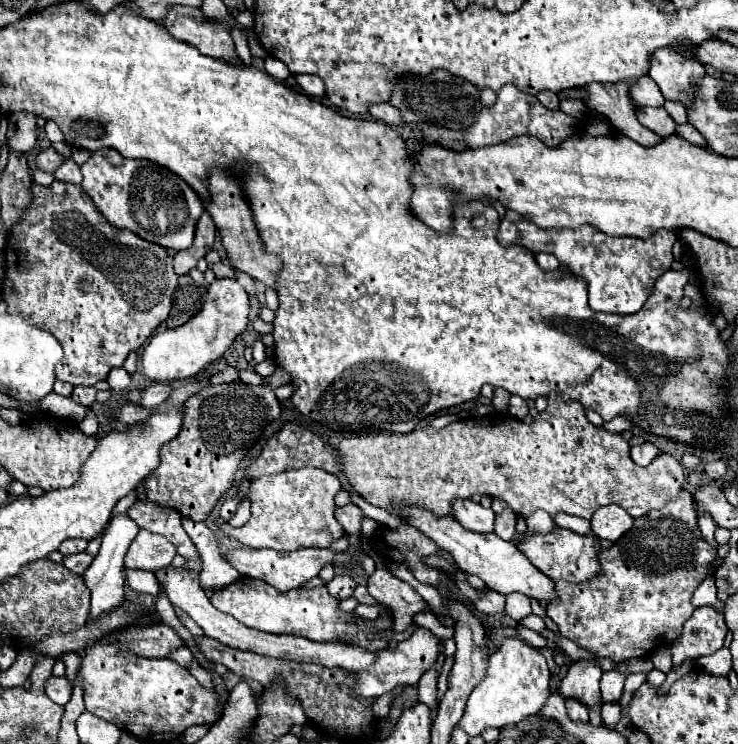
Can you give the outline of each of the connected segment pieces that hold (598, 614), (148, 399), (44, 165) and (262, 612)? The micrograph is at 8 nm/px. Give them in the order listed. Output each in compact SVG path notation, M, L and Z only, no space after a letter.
M681 491L679 497L663 509L649 511L647 515L635 519L633 527L617 543L613 543L613 547L599 553L601 573L597 577L579 585L557 581L555 591L559 601L547 607L547 615L559 627L559 633L579 647L591 649L599 657L609 657L615 663L627 661L633 655L647 653L653 645L671 645L681 635L683 623L695 611L691 605L693 591L709 575L715 557L717 549L713 549L699 531L691 493Z
M165 383L149 385L141 395L141 405L143 407L157 407L169 397L169 393L171 393L171 385L165 385Z
M49 147L47 151L39 153L39 157L37 157L37 169L43 169L47 173L53 173L63 161L65 161L65 157L59 155L53 147Z
M239 577L231 587L223 587L223 591L215 591L211 595L211 603L215 609L233 615L239 623L267 631L267 633L289 633L289 635L301 635L311 641L337 641L339 635L353 637L357 645L369 649L369 651L381 651L389 643L385 637L381 637L381 631L369 629L369 627L357 627L355 619L357 615L353 611L345 613L339 611L339 599L331 597L327 587L315 587L309 591L303 589L291 589L291 591L277 591L269 583L263 583L259 579L247 579Z

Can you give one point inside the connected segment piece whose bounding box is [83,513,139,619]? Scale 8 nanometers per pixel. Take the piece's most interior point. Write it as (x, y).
(104, 577)

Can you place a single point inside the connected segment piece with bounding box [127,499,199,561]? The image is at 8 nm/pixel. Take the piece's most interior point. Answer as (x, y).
(163, 520)

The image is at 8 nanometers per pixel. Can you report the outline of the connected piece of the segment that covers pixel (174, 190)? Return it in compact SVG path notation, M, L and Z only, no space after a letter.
M99 149L91 155L91 159L87 163L81 165L81 173L83 173L83 191L93 199L93 203L97 205L97 209L105 215L105 219L119 229L129 229L135 235L139 235L145 241L163 245L165 249L187 249L193 243L193 235L195 235L195 225L197 219L201 217L203 209L203 201L199 199L199 195L173 171L169 173L167 169L161 169L149 161L141 161L141 159L125 159L121 157L115 149Z

